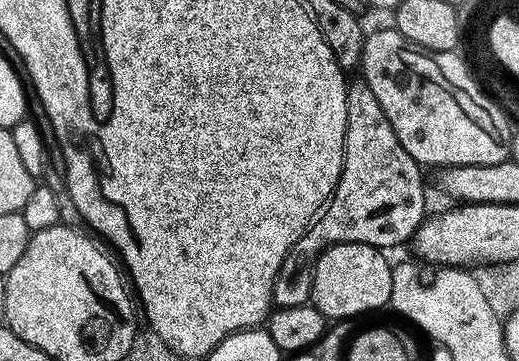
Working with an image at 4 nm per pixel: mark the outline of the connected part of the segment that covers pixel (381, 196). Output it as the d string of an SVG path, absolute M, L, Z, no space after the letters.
M363 80L347 86L347 132L343 144L343 168L323 213L287 252L273 283L273 305L283 308L310 305L313 269L317 257L335 244L367 244L378 248L401 246L412 239L427 217L422 167L407 156L399 136L391 128L375 92Z

